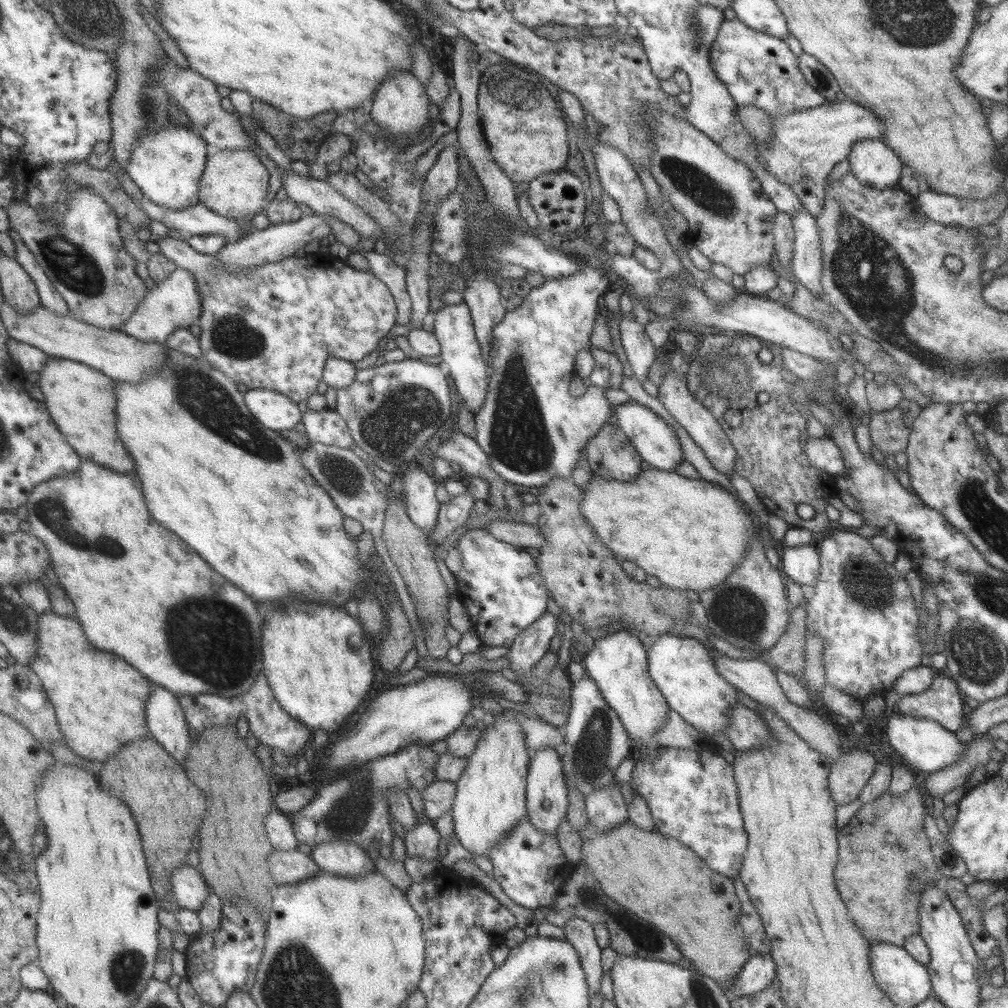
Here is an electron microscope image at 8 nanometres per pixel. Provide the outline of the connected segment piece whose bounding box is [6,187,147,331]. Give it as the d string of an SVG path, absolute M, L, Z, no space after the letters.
M87 188L77 189L71 197L71 201L65 203L67 205L67 213L64 215L54 214L53 218L42 222L37 216L33 215L33 210L25 203L19 203L12 201L9 206L6 207L6 213L8 216L8 226L12 228L17 234L22 243L29 249L29 252L35 257L37 264L43 269L43 272L47 275L47 278L51 281L53 288L61 295L61 298L68 306L68 314L77 320L90 324L103 330L118 330L122 324L132 315L132 312L136 311L136 306L139 301L145 296L147 286L145 282L141 281L137 275L135 275L136 260L128 253L125 252L120 234L118 233L118 218L114 215L114 212L107 206L107 204L96 193L89 191Z

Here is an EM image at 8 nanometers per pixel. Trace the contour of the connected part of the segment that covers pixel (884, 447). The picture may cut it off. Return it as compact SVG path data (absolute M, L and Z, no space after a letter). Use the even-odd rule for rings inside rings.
M901 400L896 408L879 413L872 412L865 422L871 443L881 454L897 454L907 447L909 430L920 414L915 402Z

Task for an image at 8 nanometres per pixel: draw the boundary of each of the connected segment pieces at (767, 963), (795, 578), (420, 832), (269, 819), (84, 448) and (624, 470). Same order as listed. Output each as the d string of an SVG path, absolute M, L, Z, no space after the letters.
M770 954L751 956L732 982L731 996L751 995L767 988L776 978L776 964Z
M809 545L786 547L781 552L778 566L793 582L803 586L814 586L820 571L817 551L815 547Z
M420 817L418 823L405 831L404 846L407 856L418 856L425 860L438 859L437 840L440 834L435 830L433 822Z
M271 808L264 820L264 831L274 850L287 852L297 849L292 823L277 808Z
M50 357L39 376L39 386L49 417L78 457L119 474L134 473L133 460L115 432L114 380L74 360Z
M611 421L587 441L584 456L592 475L603 479L627 483L641 472L642 459Z

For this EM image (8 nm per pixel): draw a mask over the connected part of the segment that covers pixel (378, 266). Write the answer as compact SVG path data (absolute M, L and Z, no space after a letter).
M366 254L366 260L373 273L389 289L396 306L396 324L409 328L411 320L411 301L406 291L405 269L396 265L387 256Z

